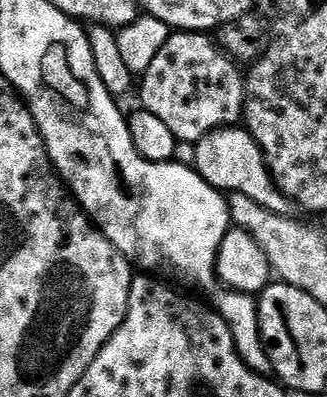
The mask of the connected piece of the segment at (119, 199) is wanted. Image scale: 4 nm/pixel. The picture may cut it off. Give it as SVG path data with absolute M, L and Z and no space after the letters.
M77 50L77 78L81 78L81 82L85 82L85 86L81 86L81 95L76 99L78 103L85 105L85 115L82 118L43 118L43 116L37 118L37 127L41 133L41 138L45 141L45 147L49 153L49 159L53 161L53 167L57 169L58 174L61 176L61 181L69 187L69 193L77 199L77 203L81 205L81 209L89 215L90 220L93 221L93 225L101 231L102 234L107 236L107 240L118 252L118 255L122 259L130 258L137 266L142 266L142 271L152 272L154 275L162 276L161 274L166 274L169 279L174 283L180 284L182 287L194 286L197 290L202 290L205 294L213 294L213 302L211 301L212 309L216 310L218 314L221 315L222 320L229 326L229 331L231 336L235 340L235 348L237 349L237 355L241 357L242 360L251 369L256 372L256 374L262 376L269 376L273 374L273 365L271 360L267 356L265 351L265 345L261 343L261 329L259 328L259 312L257 311L257 298L251 294L241 294L237 290L231 290L228 288L219 287L219 279L217 277L217 253L219 248L223 244L225 239L225 234L231 229L230 221L230 210L226 195L214 188L211 184L207 184L207 180L203 180L203 176L197 173L196 169L192 165L186 164L186 166L180 166L177 160L170 160L167 162L148 162L146 158L141 157L141 155L133 149L133 141L131 141L131 132L129 131L129 123L123 117L121 118L121 110L117 107L119 104L118 99L109 94L108 88L104 86L103 80L100 79L99 72L96 71L95 60L92 54L85 54L85 50Z

